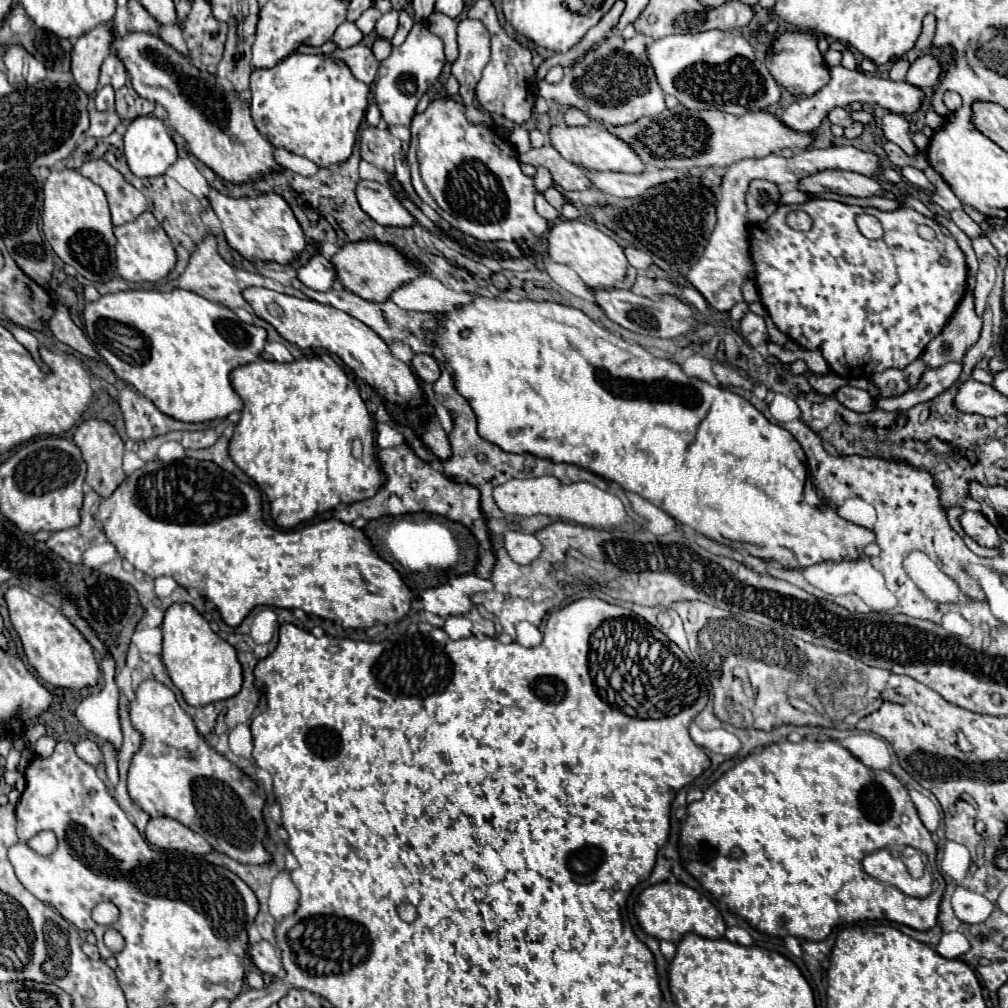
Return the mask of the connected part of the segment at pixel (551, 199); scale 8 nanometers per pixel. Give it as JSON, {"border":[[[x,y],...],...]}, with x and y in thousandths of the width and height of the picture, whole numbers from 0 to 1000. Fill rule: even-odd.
{"border":[[[544,186],[542,189],[540,189],[540,197],[548,203],[548,205],[552,205],[552,207],[556,207],[562,199],[560,199],[560,195],[558,195],[558,191],[554,191],[550,186]]]}

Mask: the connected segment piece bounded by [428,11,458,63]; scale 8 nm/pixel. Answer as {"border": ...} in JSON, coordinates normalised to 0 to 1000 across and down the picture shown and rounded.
{"border":[[[431,11],[427,17],[425,17],[425,29],[438,39],[440,43],[440,53],[442,53],[442,59],[448,63],[452,59],[452,21],[442,17],[440,13],[435,13]]]}

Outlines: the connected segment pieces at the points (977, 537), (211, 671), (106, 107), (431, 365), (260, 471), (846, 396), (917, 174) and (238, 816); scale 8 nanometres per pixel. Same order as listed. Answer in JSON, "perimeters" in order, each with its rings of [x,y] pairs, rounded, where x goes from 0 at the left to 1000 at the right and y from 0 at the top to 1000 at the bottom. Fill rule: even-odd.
{"perimeters":[[[[958,507],[956,513],[952,513],[952,519],[956,521],[958,531],[962,531],[970,541],[986,543],[986,545],[992,543],[992,531],[972,507]]],[[[188,598],[169,600],[161,618],[163,638],[161,656],[171,674],[171,678],[181,686],[183,693],[190,701],[200,701],[212,695],[226,693],[234,689],[240,682],[240,660],[234,652],[234,644],[216,632],[206,616]]],[[[99,86],[95,90],[93,104],[97,110],[111,110],[113,108],[113,88],[111,86]]],[[[411,352],[409,362],[411,362],[411,366],[413,366],[413,370],[415,370],[415,374],[419,378],[429,382],[429,380],[433,380],[437,376],[437,364],[435,364],[431,354],[427,354],[427,352]]],[[[321,350],[321,356],[310,352],[290,360],[256,356],[230,370],[230,382],[242,398],[240,414],[228,436],[230,457],[254,477],[268,497],[270,515],[284,525],[308,517],[313,509],[331,505],[337,499],[353,499],[371,493],[383,477],[379,459],[373,453],[373,416],[363,406],[355,384],[343,374],[339,364]],[[351,436],[359,438],[359,453],[349,453]]],[[[843,382],[829,386],[827,394],[829,394],[837,404],[841,404],[841,406],[845,406],[845,408],[851,408],[851,410],[859,410],[859,408],[865,408],[865,406],[867,406],[867,396],[865,396],[859,388],[849,386],[849,384],[843,384]]],[[[895,166],[893,170],[895,170],[895,176],[897,176],[901,182],[905,182],[905,184],[909,184],[909,186],[913,186],[913,188],[919,188],[919,189],[925,189],[925,188],[927,188],[927,186],[921,182],[921,178],[917,176],[917,172],[915,172],[913,168],[909,168],[909,166]]],[[[141,676],[135,693],[129,697],[129,713],[133,721],[141,727],[143,735],[139,745],[131,753],[127,765],[127,787],[133,797],[137,797],[149,811],[171,811],[181,818],[194,824],[202,824],[200,830],[206,830],[206,836],[212,844],[226,848],[228,852],[240,858],[264,858],[270,854],[270,848],[264,844],[264,816],[262,816],[262,799],[264,793],[258,789],[254,775],[240,767],[232,757],[222,749],[216,749],[196,727],[190,711],[177,699],[175,689],[157,676]]]]}

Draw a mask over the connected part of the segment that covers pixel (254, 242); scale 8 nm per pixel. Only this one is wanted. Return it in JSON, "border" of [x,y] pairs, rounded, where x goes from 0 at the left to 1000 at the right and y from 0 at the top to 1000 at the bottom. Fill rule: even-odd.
{"border":[[[208,188],[206,199],[214,215],[220,219],[220,229],[226,237],[226,243],[250,261],[274,259],[278,263],[288,263],[304,247],[302,231],[294,215],[290,213],[290,207],[274,191],[260,193],[260,195],[230,197],[230,195],[216,191],[214,188]]]}

